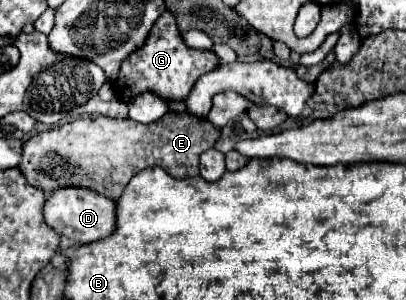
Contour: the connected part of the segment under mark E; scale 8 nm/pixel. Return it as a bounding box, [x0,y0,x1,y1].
[19,112,219,200]

